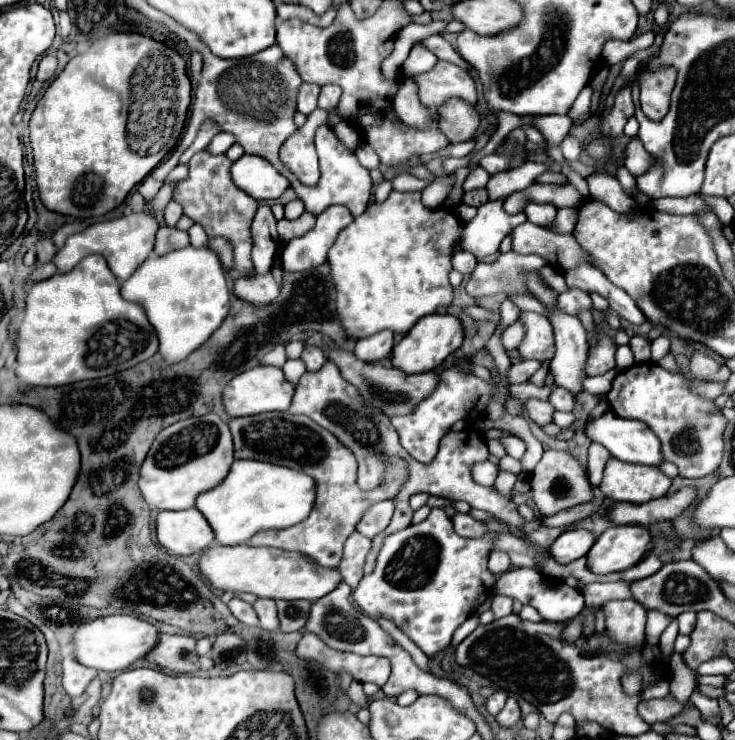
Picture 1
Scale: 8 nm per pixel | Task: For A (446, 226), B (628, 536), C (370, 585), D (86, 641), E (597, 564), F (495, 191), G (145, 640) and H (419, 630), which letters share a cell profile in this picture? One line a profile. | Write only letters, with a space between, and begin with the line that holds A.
A
B E
C H
D G
F

